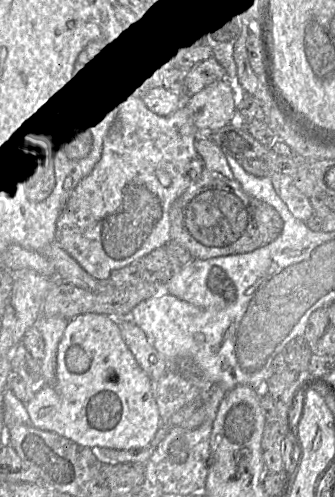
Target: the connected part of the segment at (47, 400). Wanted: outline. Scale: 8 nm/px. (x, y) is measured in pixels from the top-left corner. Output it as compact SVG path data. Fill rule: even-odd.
M100 313L80 314L68 321L57 347L55 381L38 385L33 398L25 404L32 426L89 448L142 449L150 445L161 426L153 380L139 366L125 344L117 319ZM72 345L80 346L90 358L90 367L82 373L71 372L66 365L66 353Z

